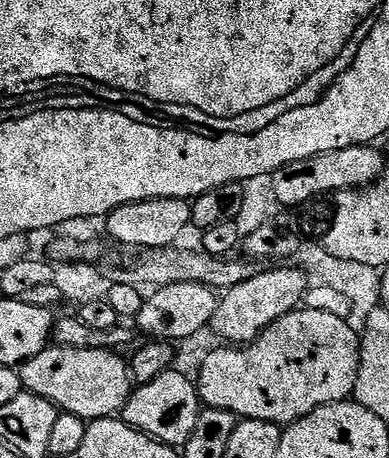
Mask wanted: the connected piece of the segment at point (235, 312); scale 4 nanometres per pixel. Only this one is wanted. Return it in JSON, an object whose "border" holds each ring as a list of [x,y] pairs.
{"border":[[[269,267],[256,277],[234,285],[219,297],[214,318],[210,325],[211,331],[221,336],[221,341],[232,346],[247,346],[256,340],[278,318],[297,311],[304,303],[309,284],[306,274],[296,267]]]}

